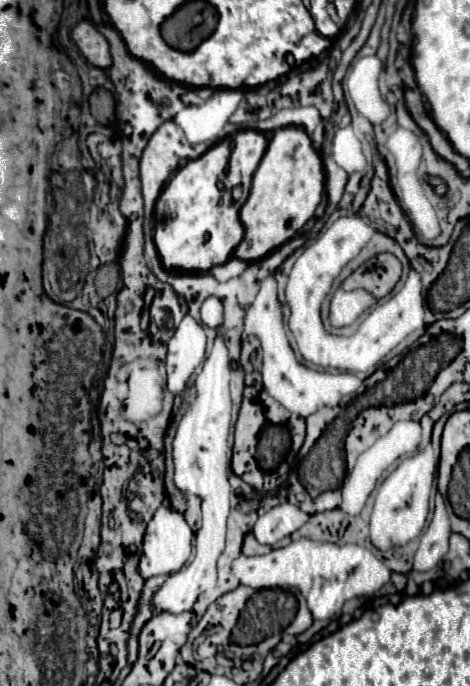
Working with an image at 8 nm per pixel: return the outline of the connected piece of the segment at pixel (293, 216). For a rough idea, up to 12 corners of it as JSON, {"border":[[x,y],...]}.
{"border":[[304,129],[272,133],[240,209],[234,255],[256,261],[292,239],[324,195]]}

